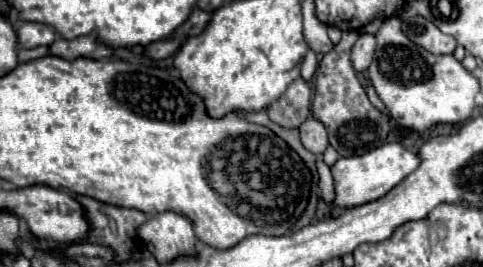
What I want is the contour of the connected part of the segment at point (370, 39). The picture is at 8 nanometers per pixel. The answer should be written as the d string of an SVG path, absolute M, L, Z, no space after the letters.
M360 34L356 44L352 46L352 64L358 72L364 72L374 56L376 48L376 36L374 34Z

